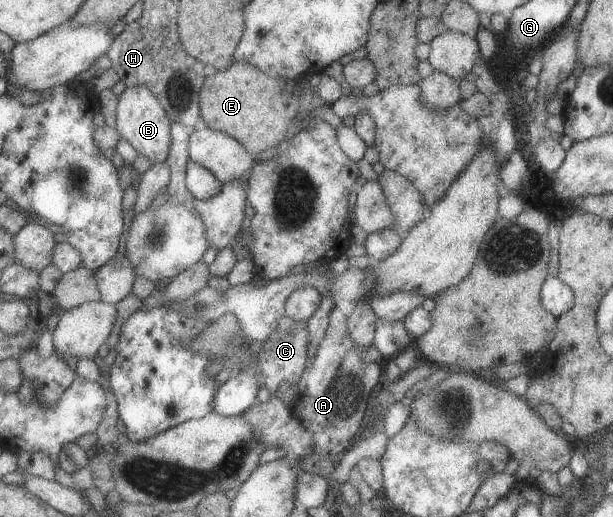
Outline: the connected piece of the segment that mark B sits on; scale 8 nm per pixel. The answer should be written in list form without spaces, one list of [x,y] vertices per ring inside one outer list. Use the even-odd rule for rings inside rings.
[[[145,86],[128,88],[119,97],[117,108],[117,129],[137,154],[145,156],[152,165],[166,162],[172,147],[172,121],[158,97]]]

